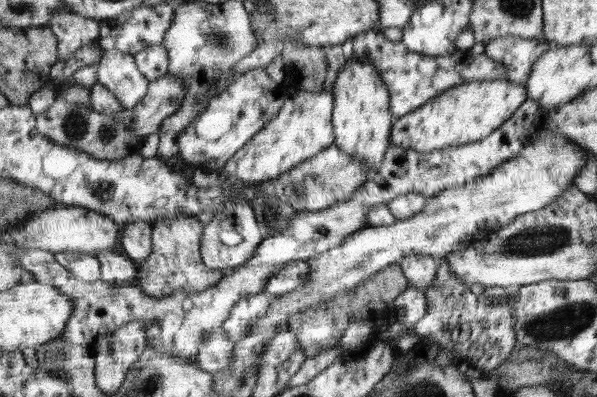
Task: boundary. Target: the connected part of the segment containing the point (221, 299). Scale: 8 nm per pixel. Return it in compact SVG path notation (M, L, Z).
M527 97L515 113L512 113L490 136L457 147L419 152L410 147L394 145L388 149L387 156L384 157L378 171L356 189L349 201L336 203L319 211L297 211L286 231L263 239L252 259L236 267L236 271L221 277L217 283L209 285L204 291L191 293L186 289L180 289L169 297L158 299L145 293L139 284L109 285L101 279L85 282L77 279L70 270L56 260L54 254L45 250L17 250L18 263L26 276L29 273L32 275L33 281L56 287L72 301L72 315L65 332L67 343L92 346L129 321L143 321L147 329L148 346L151 346L153 351L173 353L189 363L198 365L197 353L202 341L206 340L206 335L212 329L222 327L237 300L264 292L266 281L280 272L285 264L297 260L308 261L310 257L319 256L320 253L341 245L348 235L369 227L368 211L374 205L387 205L389 200L404 196L406 193L434 196L446 189L465 185L494 172L499 165L518 155L526 144L528 131L533 125L539 107L534 99Z

